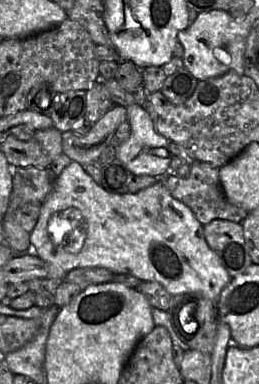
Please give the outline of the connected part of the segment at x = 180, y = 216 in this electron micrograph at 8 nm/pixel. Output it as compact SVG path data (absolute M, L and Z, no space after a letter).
M72 161L62 173L56 175L53 188L44 201L40 204L40 214L38 221L31 232L30 242L33 245L31 254L36 254L47 262L49 267L48 277L45 278L51 282L54 291L64 280L66 274L75 268L103 267L114 273L130 274L141 281L154 281L161 284L170 294L194 294L210 299L216 306L216 301L222 290L228 285L232 277L223 266L220 258L214 250L211 249L206 241L203 224L196 218L194 213L186 205L175 199L167 190L163 182L157 181L152 186L136 193L116 194L107 191L100 184L96 183L85 171L84 167L76 161Z

